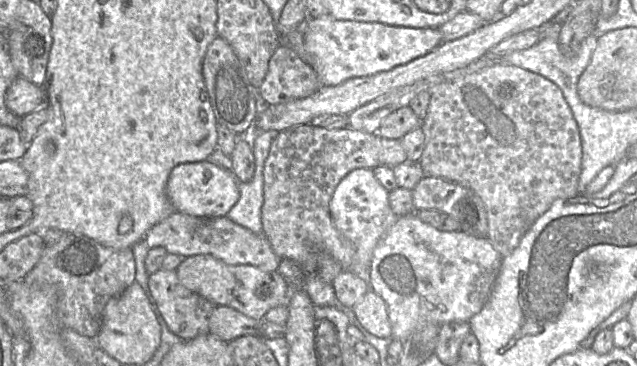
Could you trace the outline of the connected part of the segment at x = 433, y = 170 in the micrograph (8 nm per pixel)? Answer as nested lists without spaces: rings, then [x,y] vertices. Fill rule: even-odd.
[[[505,62],[443,81],[430,87],[428,92],[429,106],[419,125],[425,136],[418,160],[423,175],[462,185],[482,201],[487,214],[486,238],[504,258],[555,200],[579,194],[582,145],[578,124],[553,82]]]

